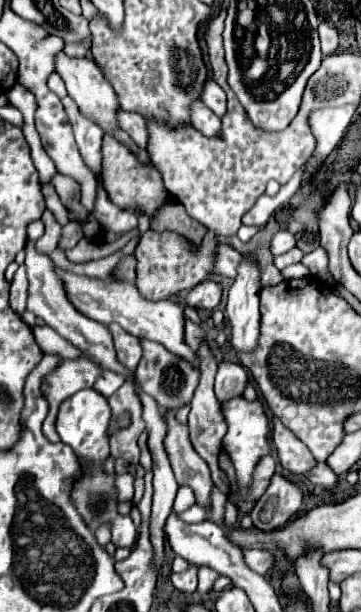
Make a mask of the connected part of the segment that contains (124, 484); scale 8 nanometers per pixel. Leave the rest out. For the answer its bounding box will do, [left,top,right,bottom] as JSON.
[116,472,134,500]

